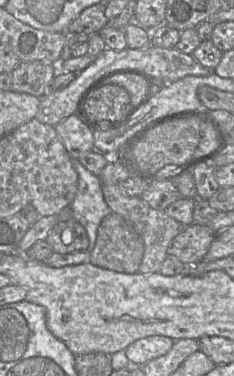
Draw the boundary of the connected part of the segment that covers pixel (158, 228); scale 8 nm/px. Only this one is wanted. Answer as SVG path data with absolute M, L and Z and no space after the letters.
M102 184L102 192L108 207L113 213L123 217L141 236L144 243L144 255L138 272L152 274L160 271L161 265L168 255L172 240L183 231L184 225L171 218L165 211L150 207L141 197L128 196L119 185Z

